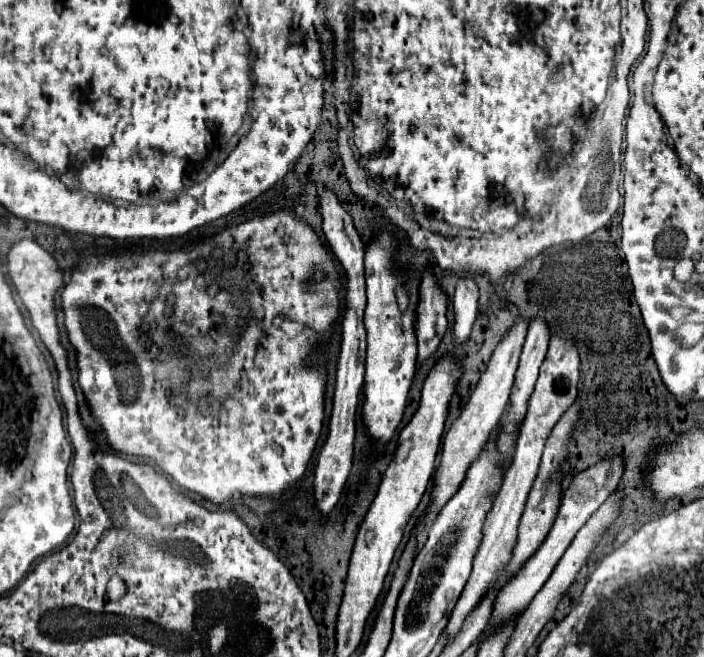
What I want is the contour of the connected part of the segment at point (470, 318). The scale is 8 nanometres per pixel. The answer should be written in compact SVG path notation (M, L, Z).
M459 279L457 291L453 299L455 307L455 341L465 341L471 333L471 325L477 317L477 305L479 305L479 287L475 279Z

